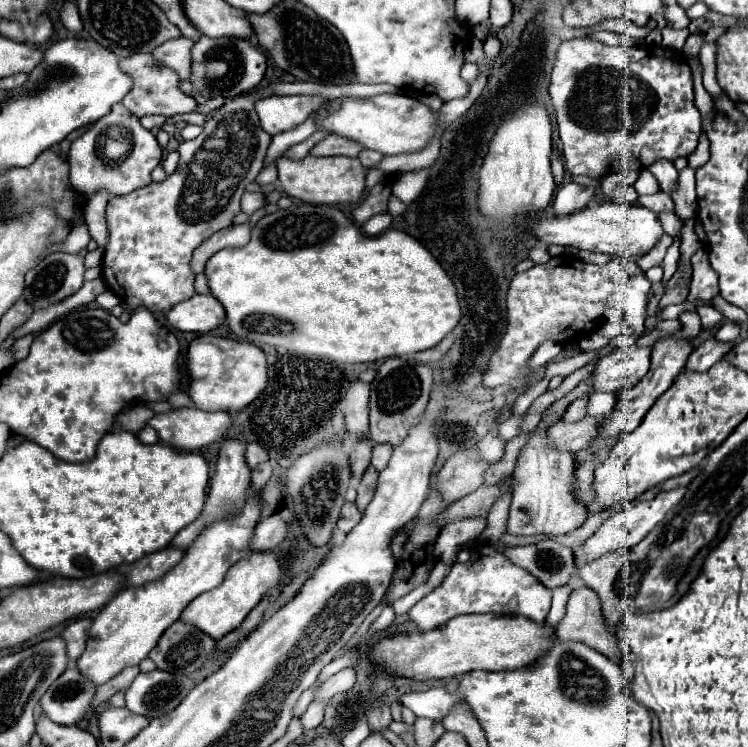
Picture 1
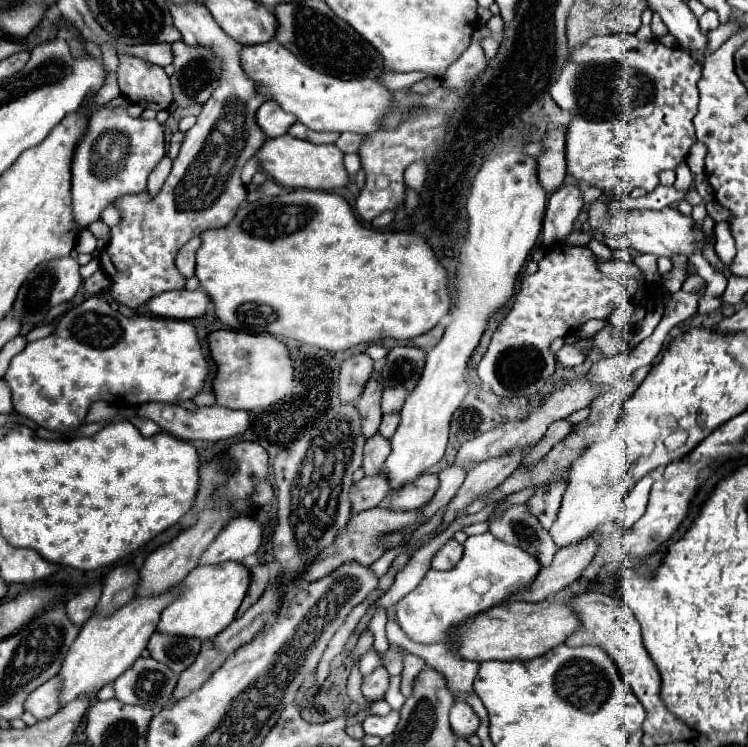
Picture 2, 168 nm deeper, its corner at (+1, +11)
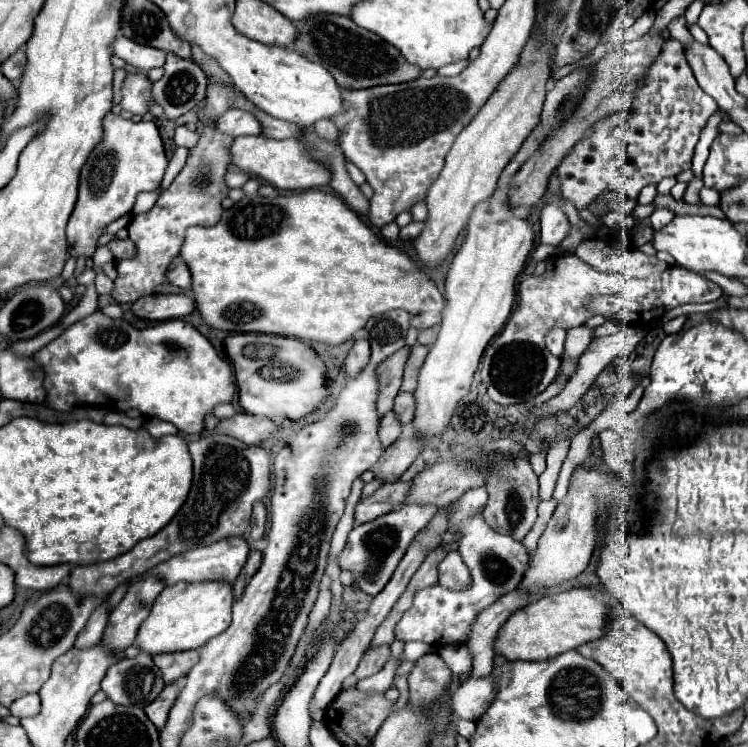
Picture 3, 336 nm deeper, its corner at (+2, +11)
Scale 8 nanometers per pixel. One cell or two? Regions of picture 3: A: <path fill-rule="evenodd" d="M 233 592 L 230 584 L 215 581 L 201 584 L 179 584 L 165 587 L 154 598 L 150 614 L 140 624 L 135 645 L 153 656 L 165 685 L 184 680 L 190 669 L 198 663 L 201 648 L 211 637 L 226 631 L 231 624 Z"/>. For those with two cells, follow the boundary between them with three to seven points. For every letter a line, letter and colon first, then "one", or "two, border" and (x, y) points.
A: two, border (198, 650), (193, 648), (152, 655)

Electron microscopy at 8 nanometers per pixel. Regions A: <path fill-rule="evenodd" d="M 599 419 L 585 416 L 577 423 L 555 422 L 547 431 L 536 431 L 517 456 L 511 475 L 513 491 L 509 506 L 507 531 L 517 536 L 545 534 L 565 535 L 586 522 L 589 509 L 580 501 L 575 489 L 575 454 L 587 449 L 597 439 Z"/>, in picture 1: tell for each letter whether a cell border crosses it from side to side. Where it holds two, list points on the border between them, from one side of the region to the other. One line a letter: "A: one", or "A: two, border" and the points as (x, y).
A: two, border (547, 431), (546, 442), (550, 446), (559, 451), (569, 451), (574, 455)

